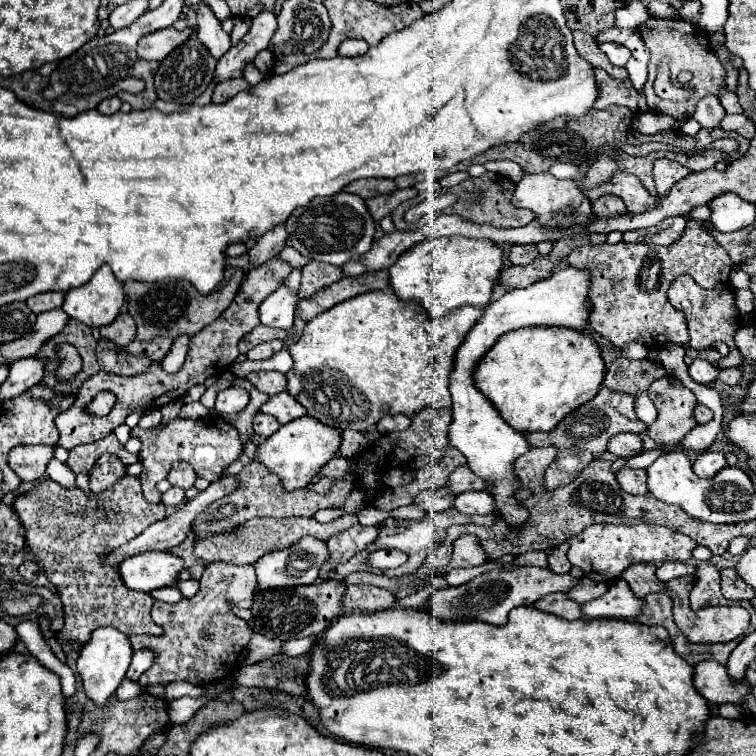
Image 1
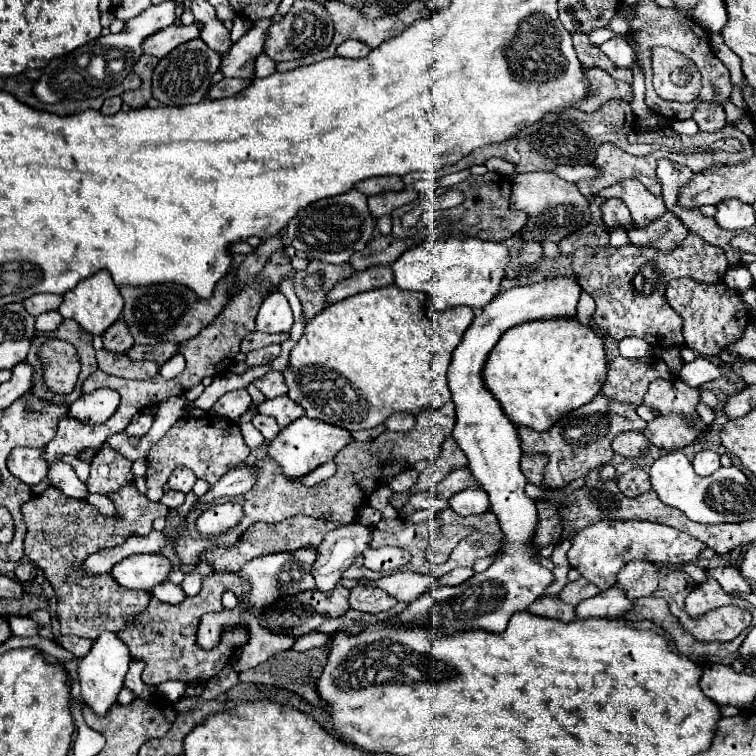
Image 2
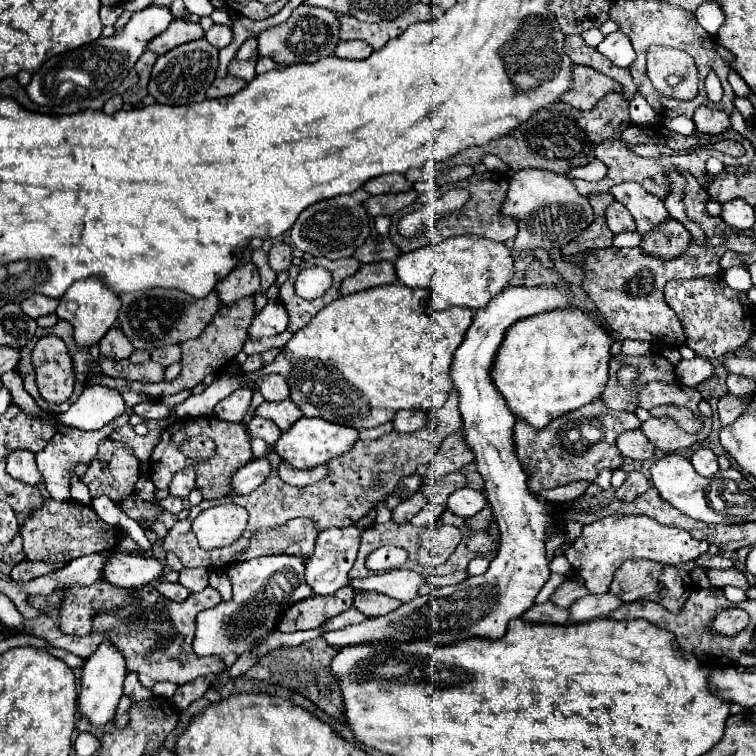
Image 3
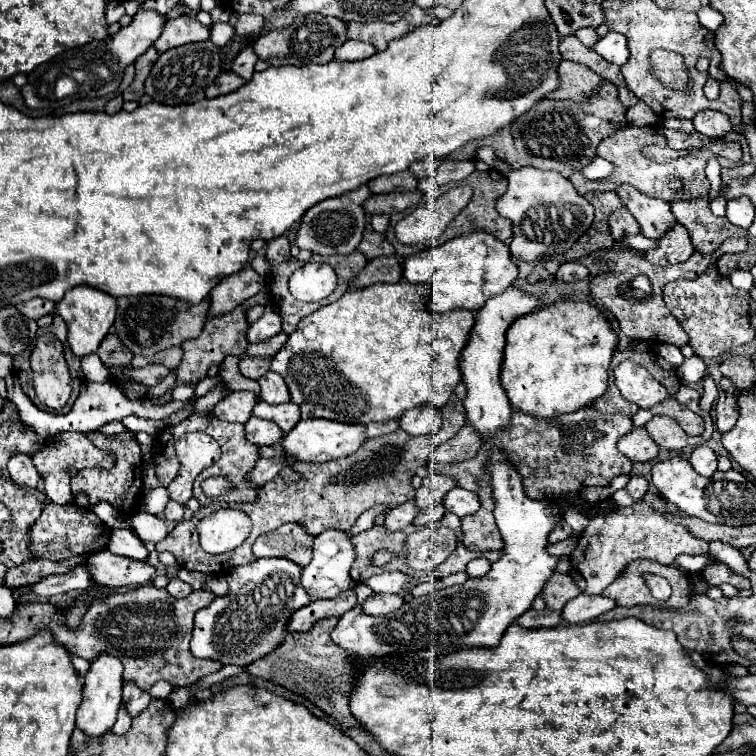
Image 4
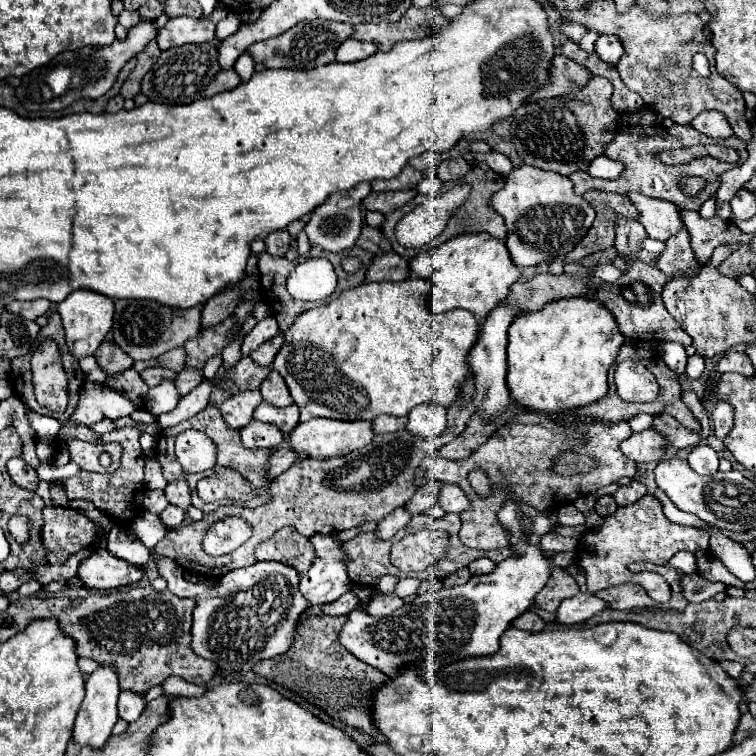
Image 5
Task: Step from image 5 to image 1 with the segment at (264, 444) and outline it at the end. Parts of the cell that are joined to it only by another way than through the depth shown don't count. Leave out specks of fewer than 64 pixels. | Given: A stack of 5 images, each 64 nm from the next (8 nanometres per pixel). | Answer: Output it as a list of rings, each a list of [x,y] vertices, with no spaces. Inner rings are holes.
[[[258,412],[258,414],[254,416],[254,432],[256,432],[256,434],[268,438],[268,436],[272,436],[278,428],[280,428],[280,424],[278,424],[278,420],[276,420],[274,416],[268,416],[268,414],[262,414],[262,412]]]

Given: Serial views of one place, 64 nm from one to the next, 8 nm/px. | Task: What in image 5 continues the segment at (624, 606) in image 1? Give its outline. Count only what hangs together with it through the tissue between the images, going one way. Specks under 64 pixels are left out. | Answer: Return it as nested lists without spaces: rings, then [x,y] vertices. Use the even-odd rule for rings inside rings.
[[[576,594],[564,600],[564,604],[560,604],[560,608],[556,610],[556,620],[564,626],[578,626],[606,608],[608,602],[598,600],[598,596],[594,594]]]

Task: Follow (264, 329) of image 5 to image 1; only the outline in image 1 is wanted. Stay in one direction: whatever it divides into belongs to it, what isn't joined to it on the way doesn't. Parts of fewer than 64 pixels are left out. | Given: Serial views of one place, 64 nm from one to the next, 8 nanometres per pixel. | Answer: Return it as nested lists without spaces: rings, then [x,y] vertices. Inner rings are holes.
[[[280,282],[280,286],[260,304],[260,322],[270,328],[288,330],[294,322],[296,302],[298,292],[290,290],[286,282]]]

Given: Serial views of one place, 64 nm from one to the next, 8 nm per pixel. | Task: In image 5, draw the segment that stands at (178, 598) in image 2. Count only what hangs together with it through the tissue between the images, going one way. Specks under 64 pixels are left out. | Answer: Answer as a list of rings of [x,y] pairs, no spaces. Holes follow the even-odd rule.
[[[170,558],[156,560],[156,564],[158,564],[160,576],[168,582],[168,590],[172,594],[176,594],[178,598],[194,598],[198,602],[194,608],[192,644],[190,644],[194,654],[212,660],[222,670],[248,672],[258,660],[274,658],[292,646],[296,622],[298,622],[300,614],[306,612],[306,608],[308,608],[304,596],[300,596],[300,590],[298,590],[300,576],[292,566],[280,564],[280,562],[256,562],[248,568],[238,568],[238,570],[228,572],[226,576],[222,576],[222,582],[216,588],[212,588],[206,582],[192,584],[192,582],[184,580],[184,576],[182,576],[184,570]]]

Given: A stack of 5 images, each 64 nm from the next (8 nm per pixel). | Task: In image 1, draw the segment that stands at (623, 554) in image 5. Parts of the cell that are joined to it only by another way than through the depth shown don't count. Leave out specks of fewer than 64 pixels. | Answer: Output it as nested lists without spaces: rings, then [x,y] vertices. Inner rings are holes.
[[[592,524],[584,528],[580,534],[566,540],[568,542],[568,560],[574,566],[582,568],[583,575],[596,580],[596,582],[614,582],[624,568],[634,562],[646,564],[660,564],[668,560],[686,562],[690,558],[692,548],[696,546],[694,540],[680,532],[672,532],[666,526],[652,526],[652,524]]]

